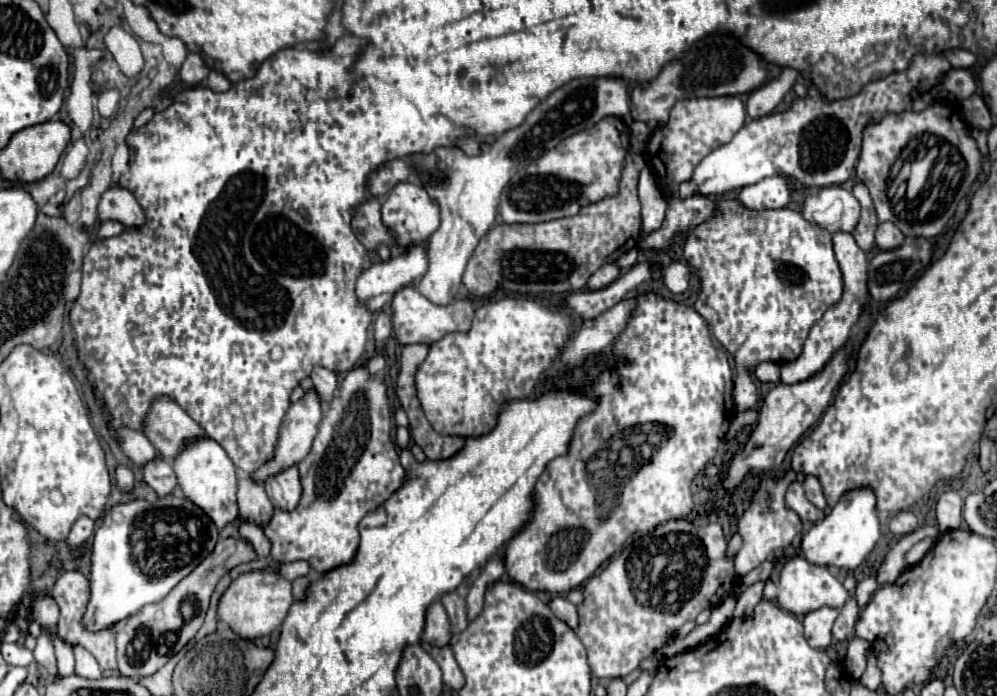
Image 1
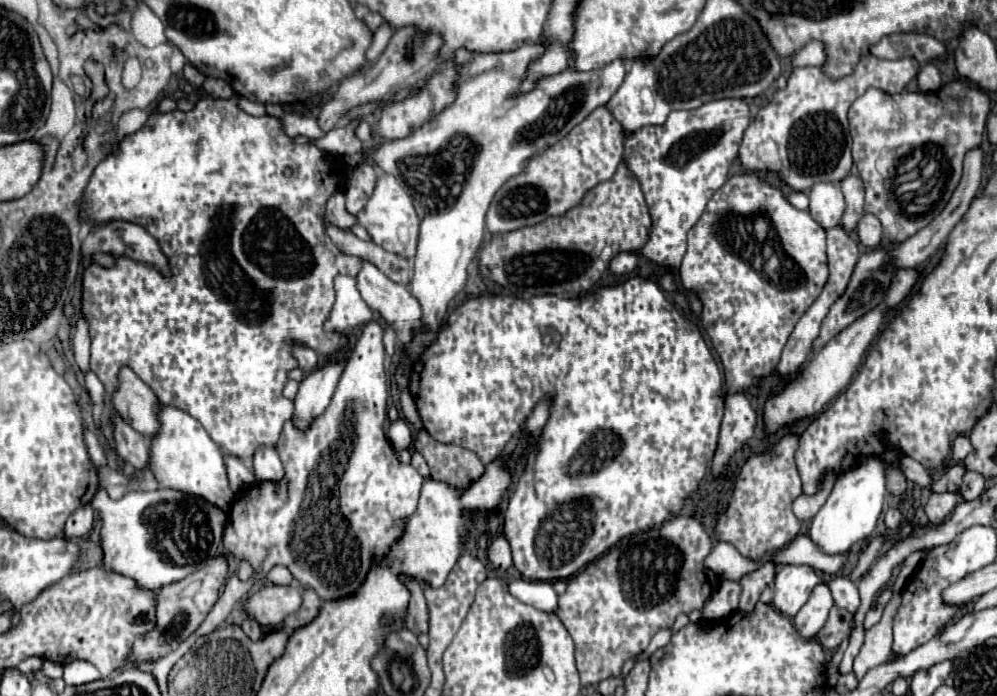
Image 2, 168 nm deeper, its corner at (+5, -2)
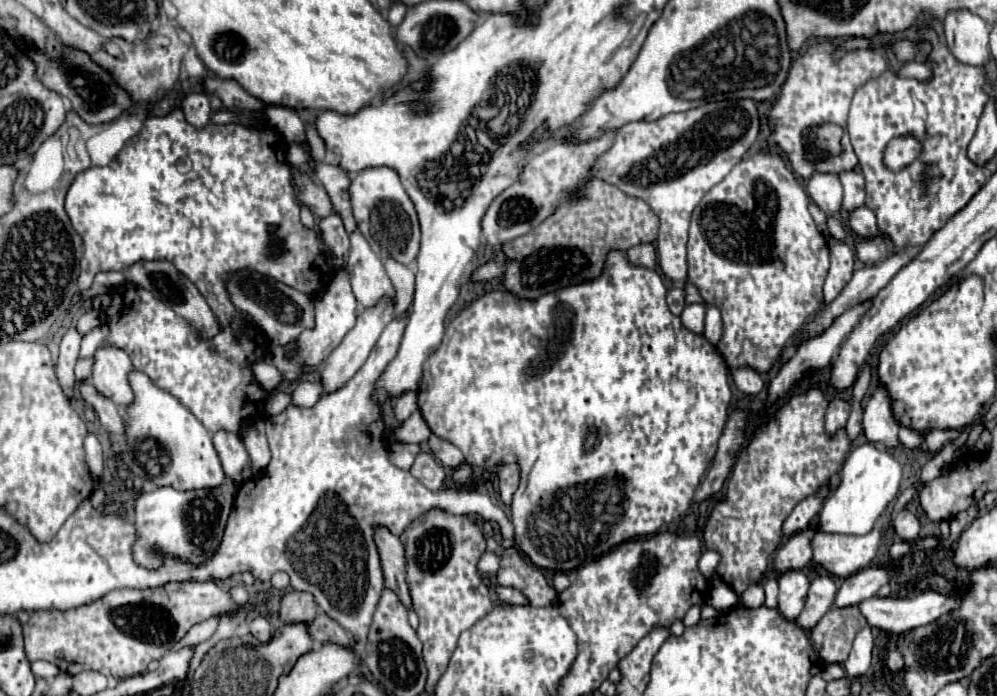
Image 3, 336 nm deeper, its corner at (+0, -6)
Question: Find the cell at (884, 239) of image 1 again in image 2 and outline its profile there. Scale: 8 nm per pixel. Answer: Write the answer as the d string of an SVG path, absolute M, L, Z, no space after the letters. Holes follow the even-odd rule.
M863 214L863 218L857 222L857 236L863 246L875 248L881 242L881 222L873 214Z

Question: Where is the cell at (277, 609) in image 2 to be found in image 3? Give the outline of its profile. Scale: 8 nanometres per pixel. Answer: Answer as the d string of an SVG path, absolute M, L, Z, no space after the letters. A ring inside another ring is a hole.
M288 592L282 596L280 600L280 610L278 610L278 618L284 624L292 624L292 622L310 622L314 620L318 608L314 604L314 598L308 592Z

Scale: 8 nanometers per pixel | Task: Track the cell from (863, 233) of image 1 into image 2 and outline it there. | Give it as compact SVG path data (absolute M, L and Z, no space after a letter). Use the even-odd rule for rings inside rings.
M845 176L841 180L841 190L845 196L845 212L841 224L845 230L855 230L859 218L863 216L863 182L859 176Z

